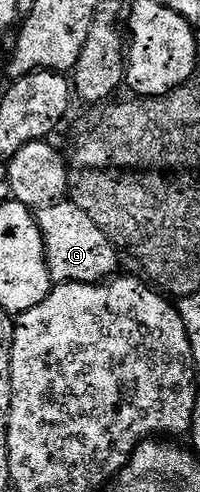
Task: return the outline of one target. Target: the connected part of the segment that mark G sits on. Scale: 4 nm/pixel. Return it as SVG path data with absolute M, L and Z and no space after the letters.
M60 200L49 202L38 211L39 231L45 244L47 267L56 283L102 283L119 266L119 254L110 236L75 202Z

